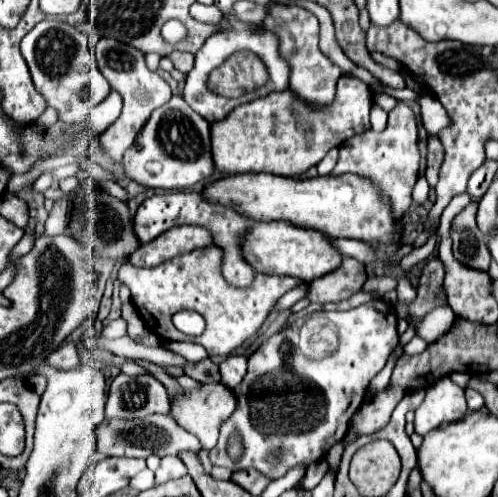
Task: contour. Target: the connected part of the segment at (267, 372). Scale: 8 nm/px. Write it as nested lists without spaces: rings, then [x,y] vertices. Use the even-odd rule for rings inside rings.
[[[376,299],[344,313],[316,311],[314,317],[310,319],[324,319],[324,327],[322,327],[324,333],[316,331],[316,325],[314,329],[310,325],[310,339],[306,339],[306,335],[302,333],[302,323],[296,323],[294,327],[282,329],[280,333],[272,335],[256,353],[250,355],[248,373],[244,381],[234,389],[238,399],[236,411],[230,415],[228,421],[224,421],[224,427],[220,429],[218,445],[210,451],[210,461],[214,465],[228,467],[232,471],[244,467],[256,467],[264,475],[278,479],[296,463],[302,461],[312,463],[322,459],[334,443],[344,439],[352,415],[358,411],[358,407],[366,397],[368,383],[378,371],[382,371],[388,355],[398,345],[398,333],[396,333],[398,317],[388,303]],[[232,435],[238,435],[242,441],[244,453],[240,459],[230,459],[230,455],[226,453]],[[274,447],[282,451],[278,459],[270,459]]]

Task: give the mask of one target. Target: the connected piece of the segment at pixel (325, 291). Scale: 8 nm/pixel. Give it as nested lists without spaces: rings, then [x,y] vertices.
[[[346,257],[340,271],[332,271],[332,275],[324,275],[308,283],[306,299],[322,305],[330,301],[344,301],[362,289],[366,277],[366,267],[352,257]]]

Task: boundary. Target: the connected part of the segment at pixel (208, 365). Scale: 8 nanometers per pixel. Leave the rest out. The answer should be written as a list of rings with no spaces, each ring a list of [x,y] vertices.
[[[204,359],[200,363],[188,363],[184,367],[184,373],[200,383],[220,383],[218,365],[212,359]]]

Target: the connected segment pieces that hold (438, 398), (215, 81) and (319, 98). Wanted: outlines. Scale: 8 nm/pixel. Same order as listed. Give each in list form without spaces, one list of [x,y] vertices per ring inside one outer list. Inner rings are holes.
[[[450,377],[440,379],[440,383],[432,385],[426,391],[426,399],[416,409],[416,433],[426,435],[432,429],[460,421],[466,415],[466,399],[464,389],[460,389],[456,383],[450,381]]]
[[[250,51],[232,53],[220,67],[216,67],[208,79],[208,89],[222,97],[240,97],[244,93],[262,87],[266,71],[260,59]]]
[[[276,3],[272,11],[268,13],[268,19],[264,19],[264,27],[268,27],[268,31],[274,31],[280,37],[280,51],[292,63],[290,89],[296,95],[302,95],[302,99],[306,99],[308,103],[328,105],[334,99],[336,81],[342,75],[342,71],[322,53],[318,45],[320,23],[316,15],[298,5],[278,5]]]

